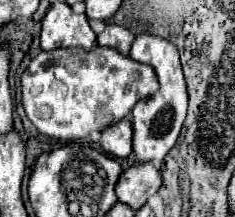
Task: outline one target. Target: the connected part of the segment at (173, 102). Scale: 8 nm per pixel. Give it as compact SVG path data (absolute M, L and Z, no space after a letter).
M142 34L136 36L132 50L130 50L130 58L142 64L148 64L154 68L156 78L160 82L160 90L154 92L152 96L148 96L146 100L140 100L134 108L132 108L132 128L134 128L134 136L132 136L132 152L136 156L136 160L140 164L154 164L156 168L162 166L164 156L172 150L172 146L178 140L180 128L184 124L186 118L186 104L188 104L188 94L186 94L186 82L182 76L182 66L180 66L180 58L178 58L178 50L172 42L160 38L160 36L152 36L152 34Z

